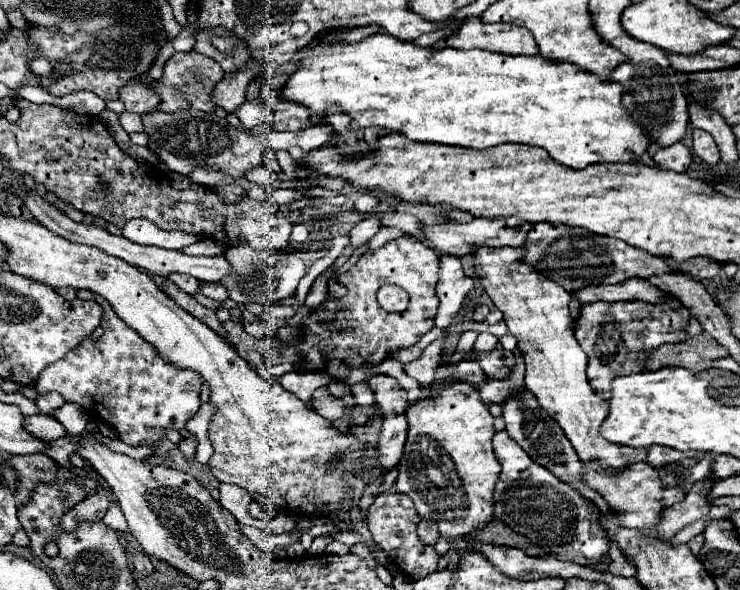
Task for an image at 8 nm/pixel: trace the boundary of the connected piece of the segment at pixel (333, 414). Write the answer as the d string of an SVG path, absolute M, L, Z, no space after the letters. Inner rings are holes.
M320 390L312 398L312 406L326 420L336 420L336 418L340 418L346 412L346 404L344 404L342 398L334 398L332 400L332 394L320 392Z

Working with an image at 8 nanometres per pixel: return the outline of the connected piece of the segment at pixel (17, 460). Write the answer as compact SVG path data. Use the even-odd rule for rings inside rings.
M46 454L36 456L8 456L10 464L20 476L20 488L16 490L16 506L24 506L38 484L54 484L58 480L60 466Z

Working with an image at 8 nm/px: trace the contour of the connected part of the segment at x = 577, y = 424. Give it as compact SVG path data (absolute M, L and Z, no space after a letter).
M476 248L474 268L486 294L496 308L504 314L508 330L518 340L518 350L526 362L526 388L538 398L540 406L560 424L582 462L592 458L600 460L608 472L620 470L636 460L646 458L646 450L634 450L630 446L616 446L598 436L600 424L608 414L608 404L600 394L592 390L586 378L588 356L574 338L574 320L568 312L570 292L542 274L536 274L532 266L520 262L522 248Z

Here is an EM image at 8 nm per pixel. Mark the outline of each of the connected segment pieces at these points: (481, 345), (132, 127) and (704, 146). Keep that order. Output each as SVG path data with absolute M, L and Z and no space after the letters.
M478 334L476 342L474 342L474 350L478 352L490 352L494 346L496 346L498 338L492 336L492 334Z
M122 112L120 114L120 124L122 128L130 134L130 132L144 132L144 124L142 124L142 116L140 114L128 114Z
M694 130L694 152L696 156L708 166L714 168L720 162L720 154L716 148L716 142L712 140L712 136L708 136L708 132L704 130Z

